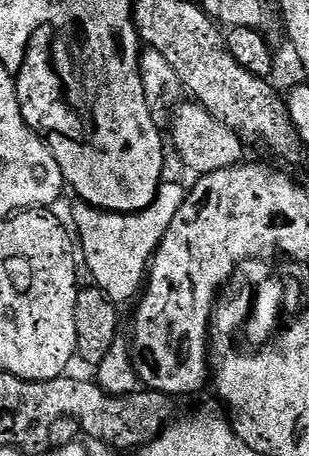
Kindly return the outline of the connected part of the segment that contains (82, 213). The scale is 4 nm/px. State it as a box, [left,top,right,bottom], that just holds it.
[73,181,188,297]

